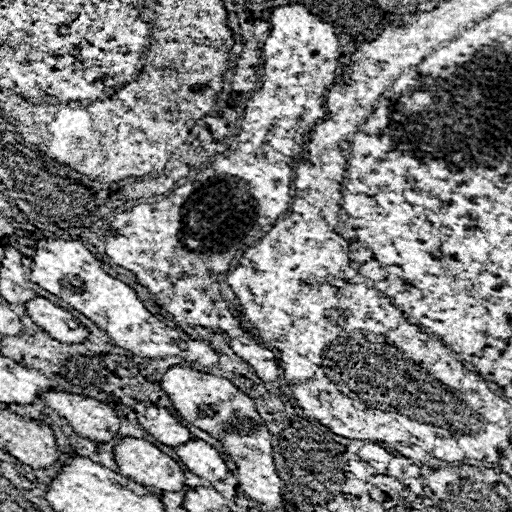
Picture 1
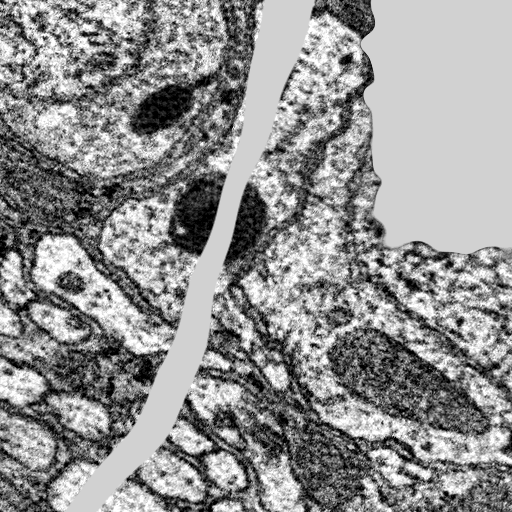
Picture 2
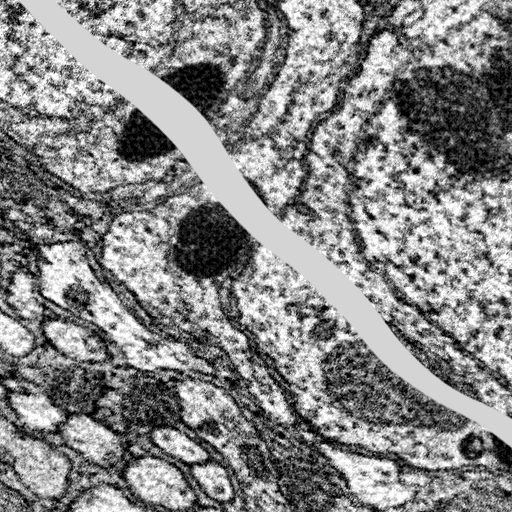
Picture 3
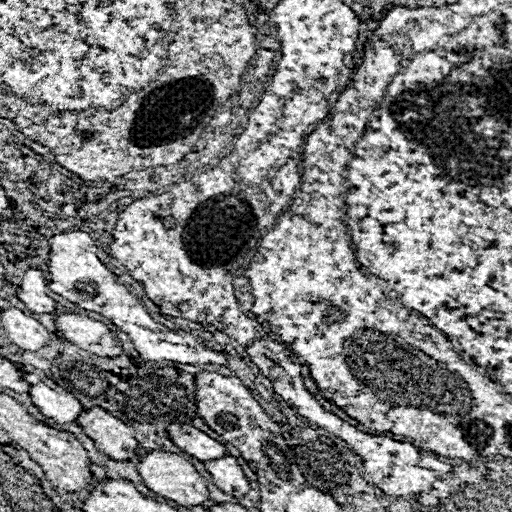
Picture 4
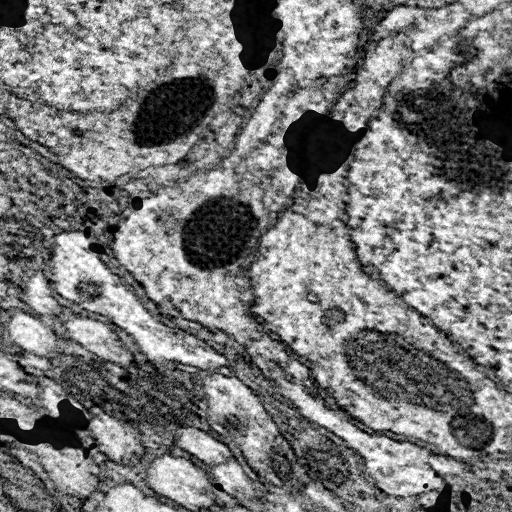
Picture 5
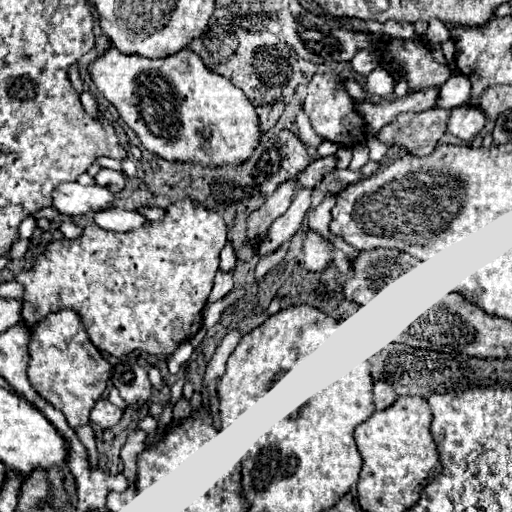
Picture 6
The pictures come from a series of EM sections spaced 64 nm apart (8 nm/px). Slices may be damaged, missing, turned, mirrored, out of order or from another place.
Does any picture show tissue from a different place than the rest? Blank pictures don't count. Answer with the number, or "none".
6

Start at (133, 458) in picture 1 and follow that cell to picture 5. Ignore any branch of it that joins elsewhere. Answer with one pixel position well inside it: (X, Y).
(174, 478)

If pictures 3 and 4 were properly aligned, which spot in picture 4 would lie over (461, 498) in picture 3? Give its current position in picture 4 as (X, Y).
(470, 487)

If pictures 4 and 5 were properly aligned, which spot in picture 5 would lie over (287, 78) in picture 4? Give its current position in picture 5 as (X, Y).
(287, 78)

